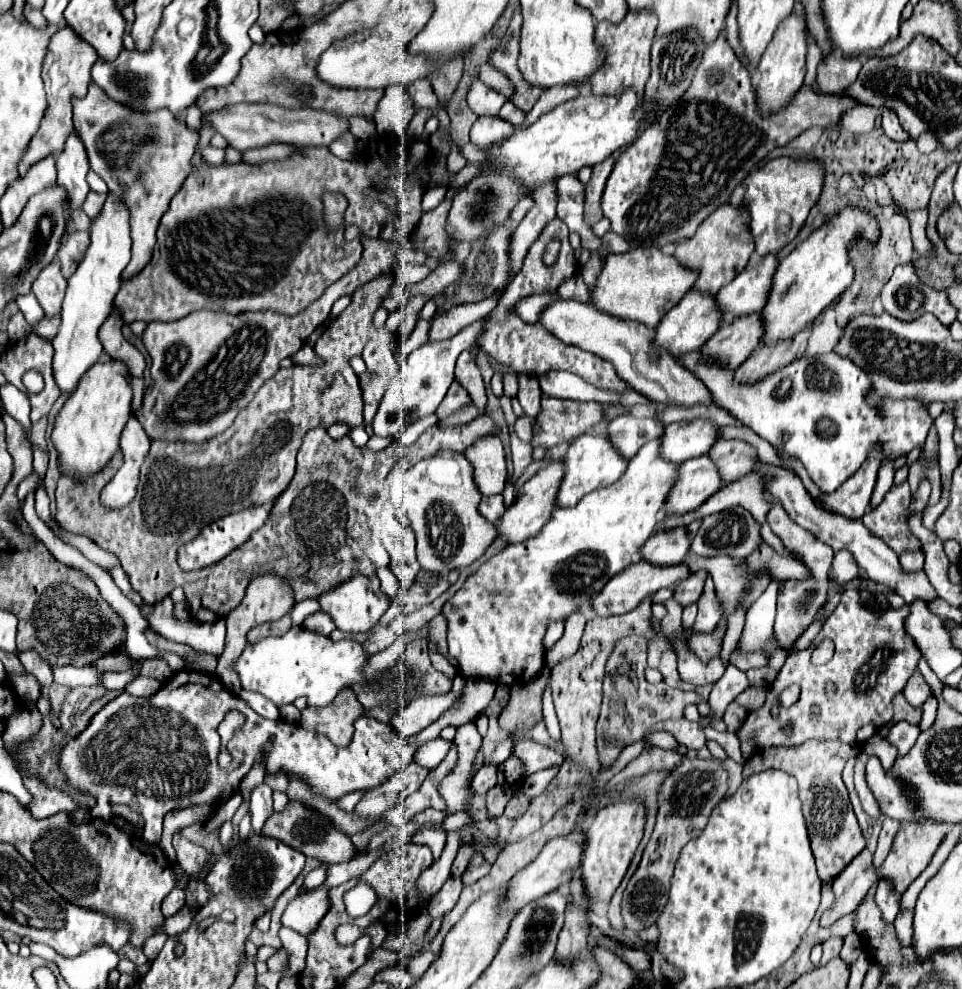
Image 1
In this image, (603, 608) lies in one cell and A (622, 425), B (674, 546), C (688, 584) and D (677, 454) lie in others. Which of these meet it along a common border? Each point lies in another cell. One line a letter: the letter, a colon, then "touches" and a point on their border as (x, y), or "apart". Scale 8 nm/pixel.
A: apart
B: touches (659, 566)
C: touches (684, 578)
D: apart

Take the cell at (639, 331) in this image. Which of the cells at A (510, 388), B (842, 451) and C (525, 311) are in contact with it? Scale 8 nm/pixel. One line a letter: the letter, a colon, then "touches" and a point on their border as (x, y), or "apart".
A: apart
B: touches (697, 378)
C: touches (546, 307)

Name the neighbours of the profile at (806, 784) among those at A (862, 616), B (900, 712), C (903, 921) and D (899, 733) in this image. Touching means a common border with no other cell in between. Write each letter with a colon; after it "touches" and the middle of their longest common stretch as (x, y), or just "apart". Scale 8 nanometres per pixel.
A: touches (806, 740)
B: apart
C: apart
D: apart

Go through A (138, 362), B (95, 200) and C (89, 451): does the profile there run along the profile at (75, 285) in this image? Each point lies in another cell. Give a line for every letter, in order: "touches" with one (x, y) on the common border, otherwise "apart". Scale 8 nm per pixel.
A: touches (98, 333)
B: touches (101, 208)
C: touches (84, 372)

